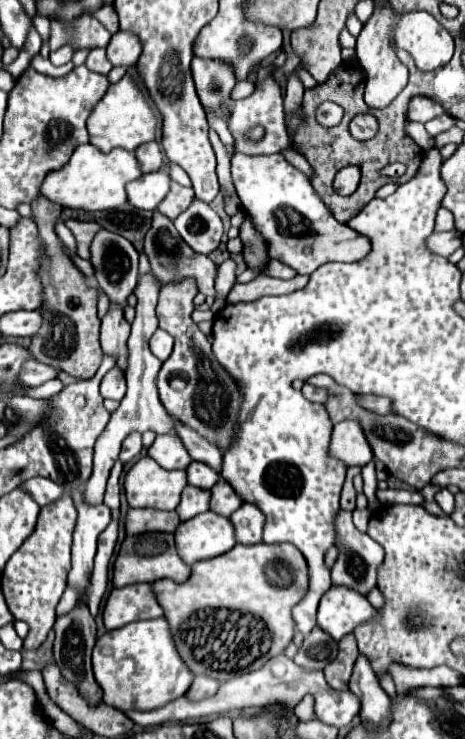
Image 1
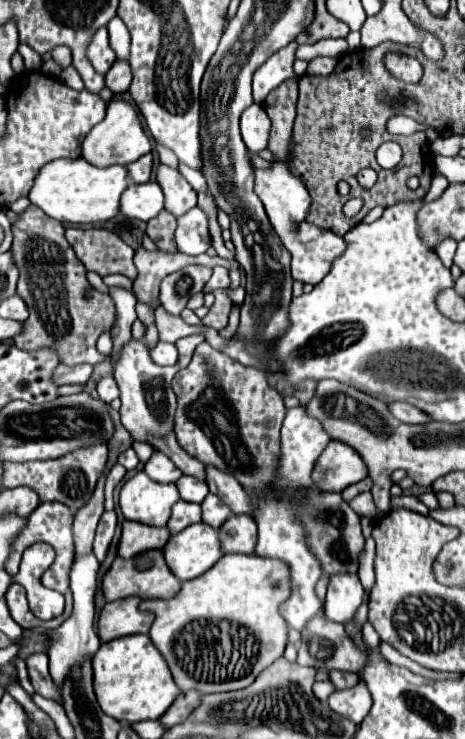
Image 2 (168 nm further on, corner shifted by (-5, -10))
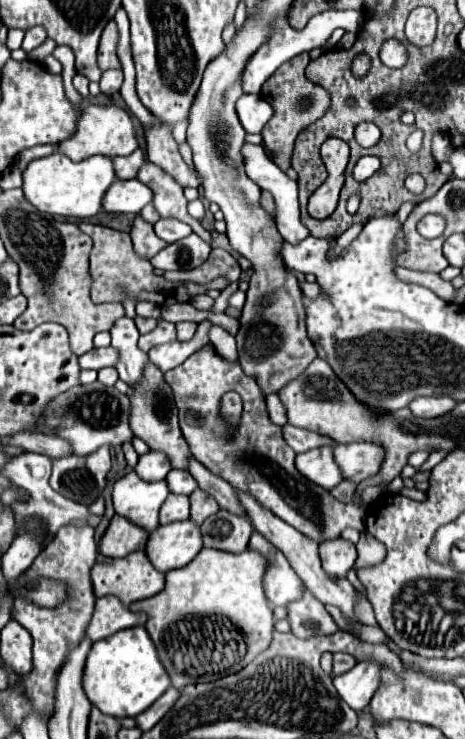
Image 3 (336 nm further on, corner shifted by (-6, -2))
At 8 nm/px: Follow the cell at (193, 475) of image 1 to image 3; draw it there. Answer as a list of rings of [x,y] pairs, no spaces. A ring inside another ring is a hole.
[[[171,469],[167,475],[167,485],[171,493],[179,495],[191,495],[197,489],[197,481],[185,469]]]

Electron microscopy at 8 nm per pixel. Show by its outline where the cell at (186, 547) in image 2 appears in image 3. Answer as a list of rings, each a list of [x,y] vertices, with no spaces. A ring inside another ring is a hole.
[[[175,521],[169,525],[159,525],[151,535],[145,547],[151,563],[163,573],[171,569],[185,567],[191,563],[203,549],[201,529],[189,521]]]

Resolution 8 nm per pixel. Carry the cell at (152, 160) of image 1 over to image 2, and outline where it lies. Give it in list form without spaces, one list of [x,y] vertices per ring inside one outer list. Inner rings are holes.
[[[144,155],[128,165],[128,177],[132,183],[146,183],[152,173],[152,155]]]

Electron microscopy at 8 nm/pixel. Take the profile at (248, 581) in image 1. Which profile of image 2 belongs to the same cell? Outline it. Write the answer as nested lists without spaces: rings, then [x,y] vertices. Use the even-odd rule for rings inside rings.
[[[224,555],[212,571],[182,581],[182,589],[172,599],[148,599],[140,603],[140,609],[156,615],[148,635],[166,659],[176,685],[182,691],[194,689],[200,693],[220,693],[248,687],[262,669],[272,665],[284,653],[288,627],[278,613],[278,605],[286,601],[288,595],[290,571],[284,561],[258,555]]]

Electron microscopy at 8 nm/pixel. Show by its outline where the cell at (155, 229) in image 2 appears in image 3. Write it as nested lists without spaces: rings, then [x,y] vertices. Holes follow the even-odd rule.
[[[147,161],[137,173],[137,179],[153,189],[153,195],[155,195],[153,205],[161,217],[173,217],[184,221],[204,241],[211,242],[211,232],[204,229],[201,223],[188,213],[188,201],[183,195],[183,189],[173,179],[169,179],[165,171],[161,171],[159,167],[153,167],[153,163]]]

